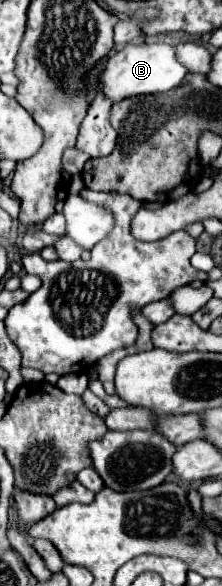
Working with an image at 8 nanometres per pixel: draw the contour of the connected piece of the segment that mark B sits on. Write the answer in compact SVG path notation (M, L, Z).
M142 42L142 44L126 44L120 52L110 56L106 60L104 72L98 80L102 80L104 94L112 100L124 100L138 94L160 94L176 88L184 76L188 74L188 68L176 58L176 46L166 42Z

